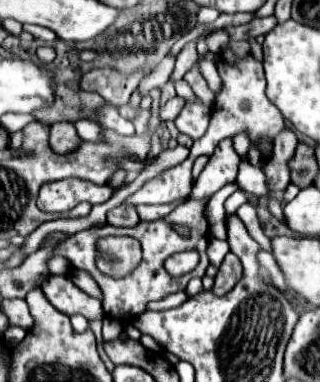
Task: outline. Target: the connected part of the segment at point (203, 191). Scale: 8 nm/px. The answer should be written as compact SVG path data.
M231 139L221 141L217 145L217 151L209 157L209 163L201 171L199 179L195 181L189 197L195 197L195 199L211 197L215 191L219 191L223 185L235 179L239 163L241 163L241 157L235 153Z

